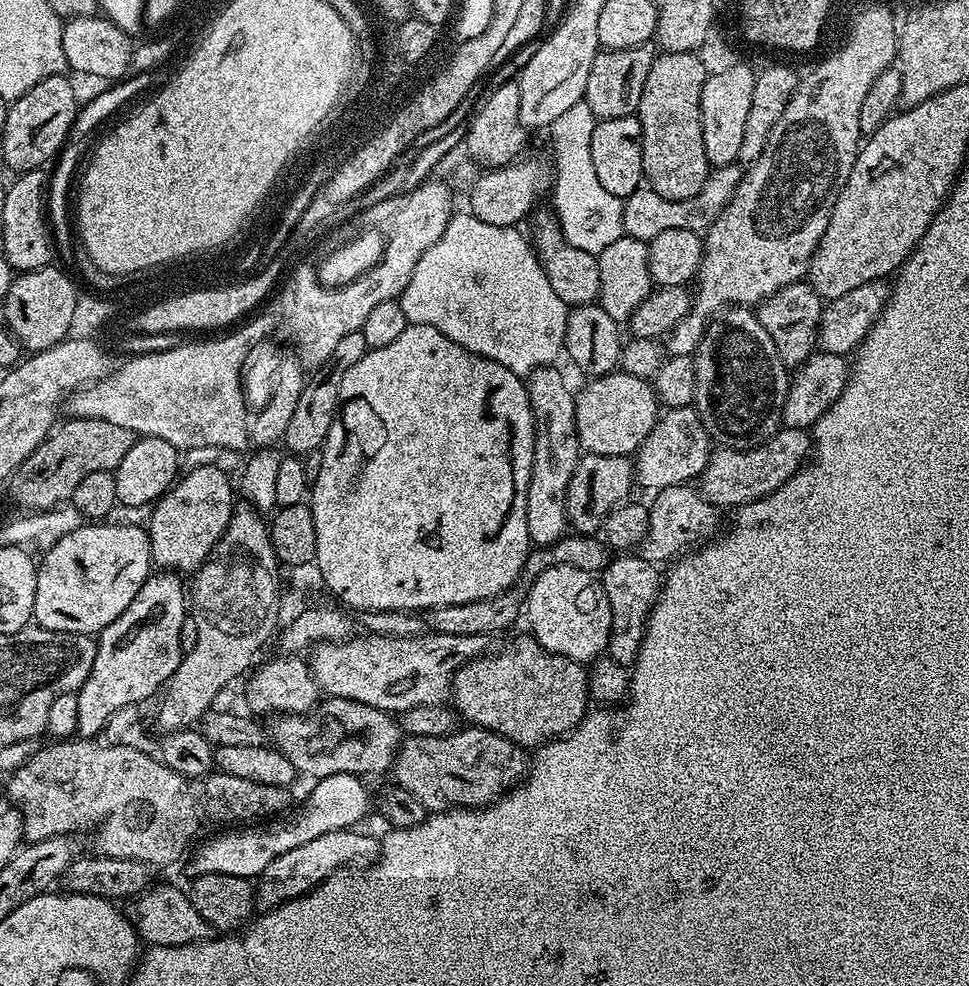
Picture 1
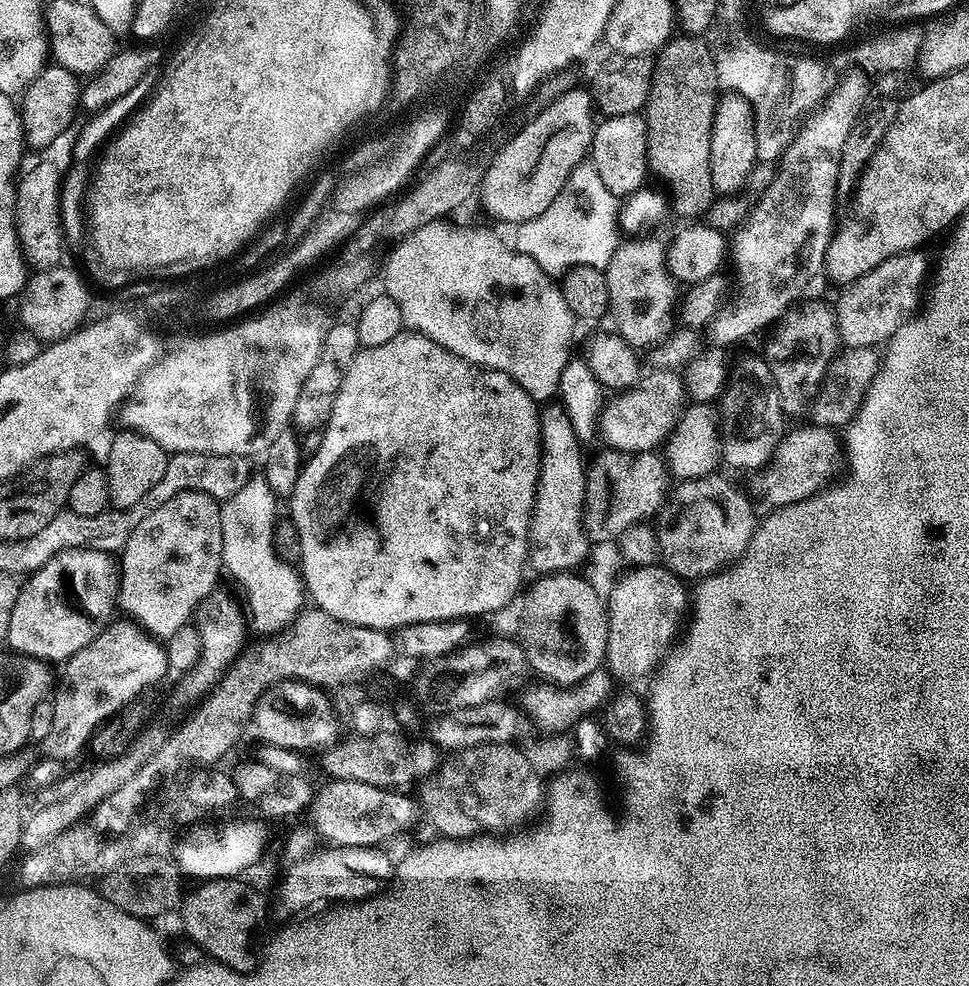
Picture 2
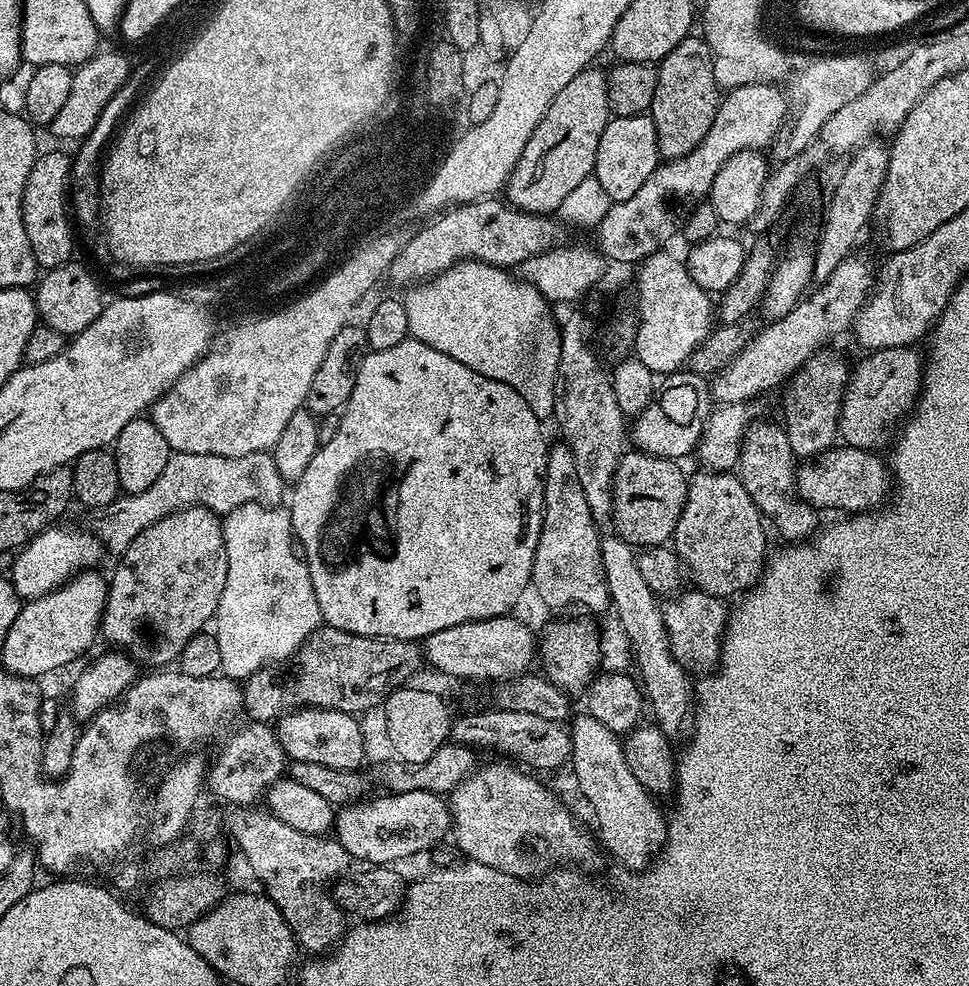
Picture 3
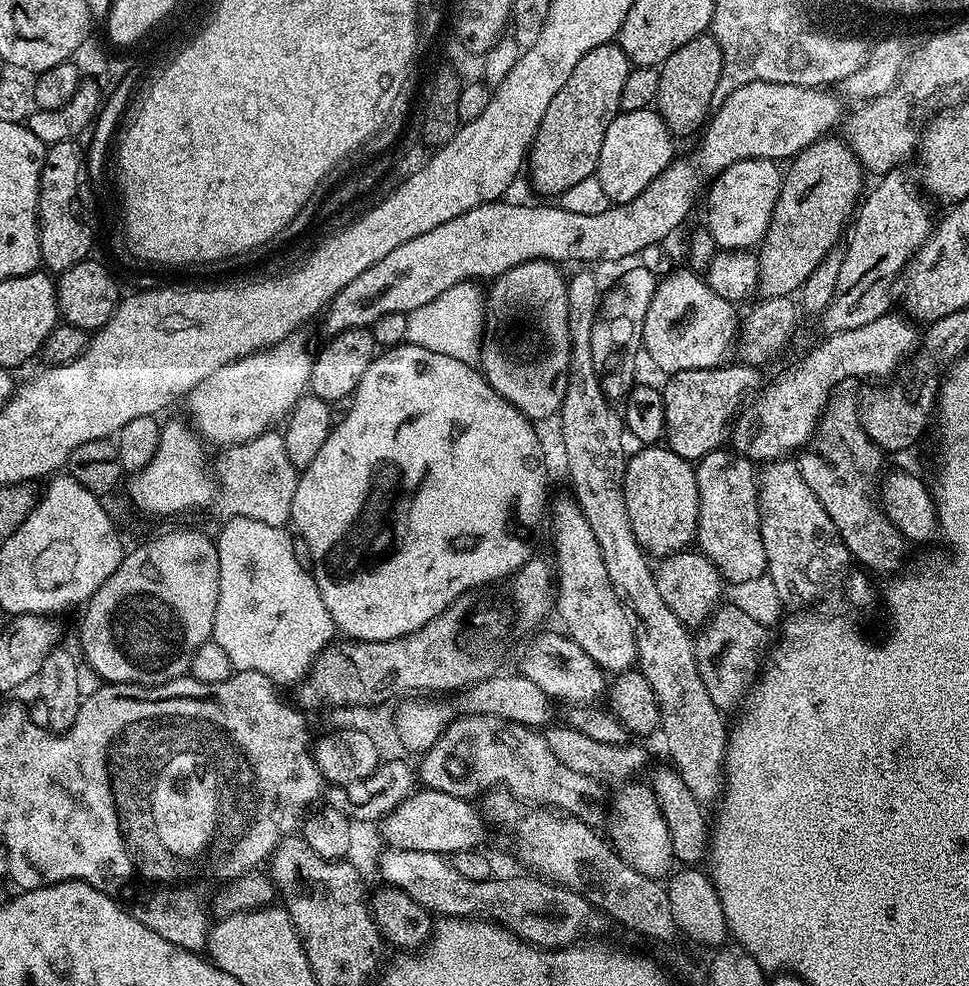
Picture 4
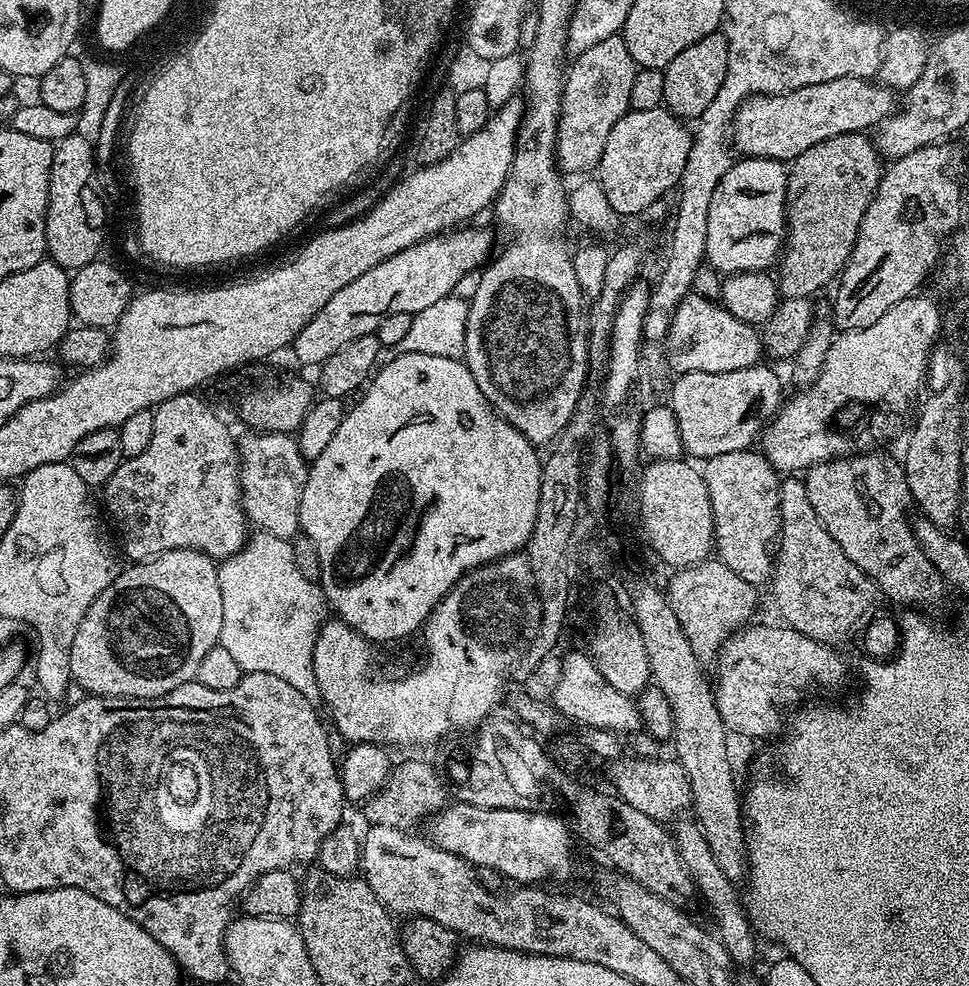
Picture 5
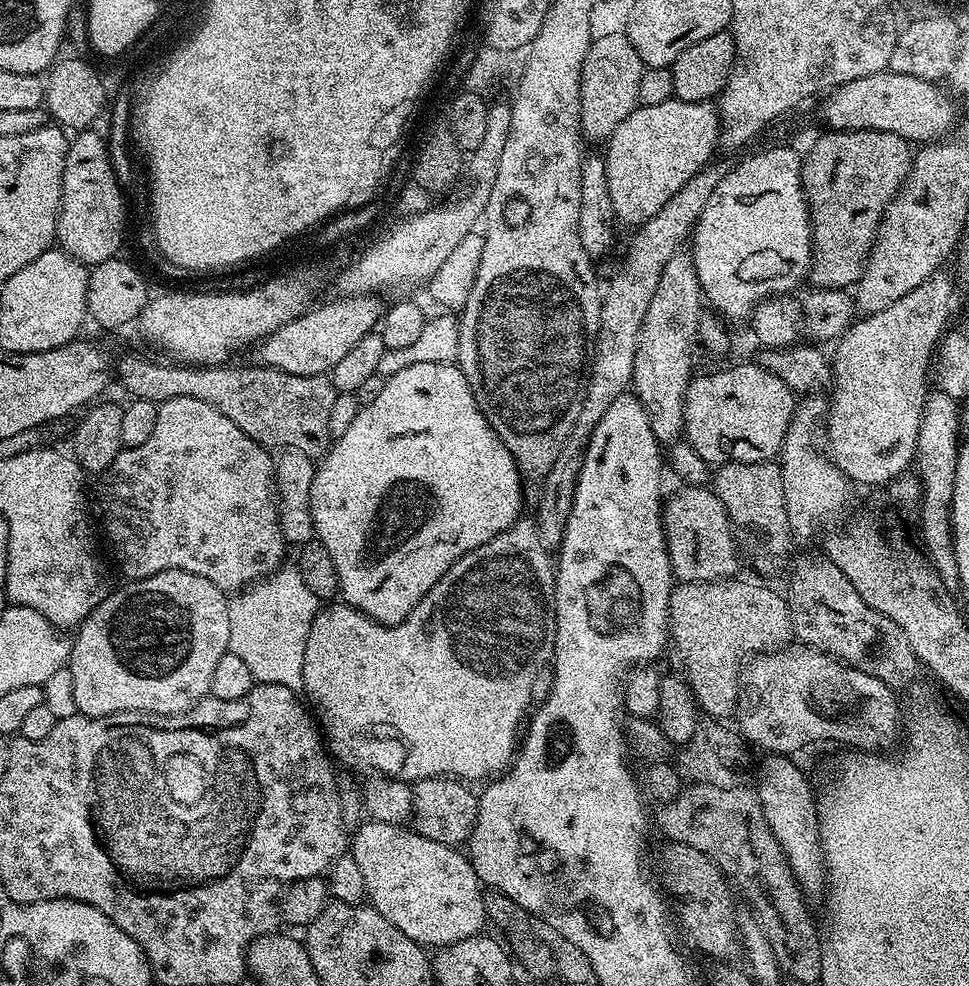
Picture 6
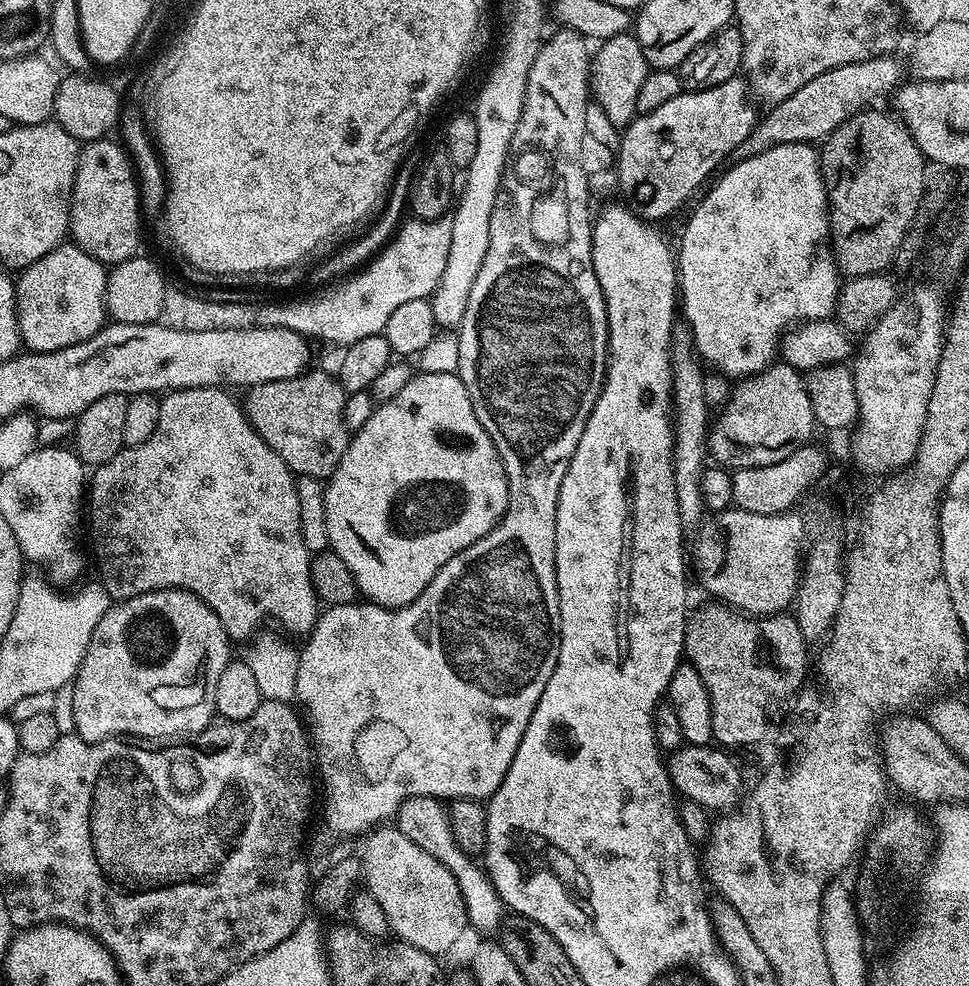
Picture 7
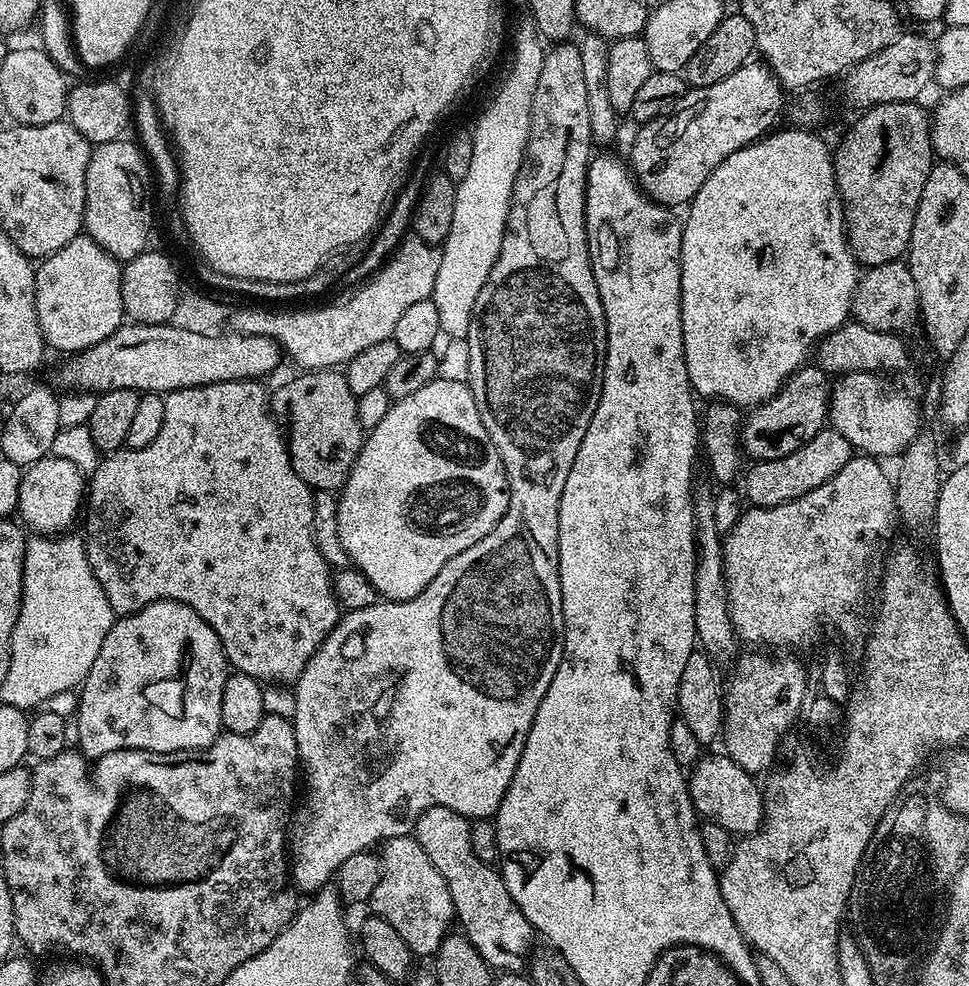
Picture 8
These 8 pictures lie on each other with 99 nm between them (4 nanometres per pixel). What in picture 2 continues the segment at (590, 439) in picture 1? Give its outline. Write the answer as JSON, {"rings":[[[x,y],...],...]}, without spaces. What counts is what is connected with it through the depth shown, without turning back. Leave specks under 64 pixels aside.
{"rings":[[[652,370],[641,379],[639,385],[634,388],[626,388],[615,393],[616,396],[605,403],[600,411],[598,423],[599,439],[604,439],[609,449],[617,452],[651,452],[659,449],[667,441],[668,436],[674,430],[674,426],[680,421],[680,413],[686,404],[686,393],[683,379],[672,370]]]}

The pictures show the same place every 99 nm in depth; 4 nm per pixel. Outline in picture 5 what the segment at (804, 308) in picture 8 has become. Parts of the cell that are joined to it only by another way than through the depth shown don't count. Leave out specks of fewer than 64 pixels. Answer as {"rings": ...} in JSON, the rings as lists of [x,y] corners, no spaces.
{"rings":[[[718,182],[718,190],[714,190],[714,198],[710,198],[710,218],[706,222],[707,263],[721,274],[733,272],[758,272],[768,270],[777,263],[784,247],[786,235],[786,192],[782,192],[782,184],[723,184]]]}

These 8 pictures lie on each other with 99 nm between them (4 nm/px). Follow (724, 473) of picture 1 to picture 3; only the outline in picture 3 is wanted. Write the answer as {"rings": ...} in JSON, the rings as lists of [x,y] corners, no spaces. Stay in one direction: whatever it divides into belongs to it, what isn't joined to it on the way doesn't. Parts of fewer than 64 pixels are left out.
{"rings":[[[833,446],[811,462],[801,463],[797,467],[796,490],[802,500],[817,510],[845,508],[845,513],[855,514],[879,509],[893,491],[894,476],[889,465],[885,461],[883,464],[876,456],[879,455],[872,450]]]}

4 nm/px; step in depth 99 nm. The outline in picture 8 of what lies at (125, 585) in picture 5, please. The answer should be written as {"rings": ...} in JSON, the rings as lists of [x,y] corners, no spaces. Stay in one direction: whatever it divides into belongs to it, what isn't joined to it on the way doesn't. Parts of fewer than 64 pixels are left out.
{"rings":[[[159,600],[158,602],[150,602],[134,614],[119,617],[106,634],[106,639],[102,642],[102,650],[98,650],[98,658],[94,658],[94,666],[90,666],[90,674],[86,674],[83,685],[78,692],[79,704],[74,719],[78,724],[79,751],[89,761],[95,762],[100,757],[123,748],[137,748],[147,752],[166,752],[169,754],[191,754],[209,748],[222,735],[222,690],[224,689],[225,675],[224,647],[218,634],[214,634],[212,627],[190,606],[177,600]]]}

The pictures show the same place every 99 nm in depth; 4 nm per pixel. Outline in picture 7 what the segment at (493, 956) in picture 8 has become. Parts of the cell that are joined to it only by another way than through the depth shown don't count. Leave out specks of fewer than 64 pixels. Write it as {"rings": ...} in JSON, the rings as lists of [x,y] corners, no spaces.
{"rings":[[[434,796],[406,798],[398,806],[394,826],[399,832],[406,834],[406,838],[410,838],[410,842],[414,842],[414,846],[422,846],[422,850],[426,850],[426,854],[434,854],[434,858],[438,858],[438,862],[442,862],[442,866],[446,866],[446,870],[450,870],[450,874],[454,874],[460,887],[460,897],[468,908],[469,925],[473,929],[476,927],[481,928],[484,932],[495,933],[500,927],[506,909],[501,904],[499,896],[496,895],[496,888],[488,879],[487,871],[454,842],[445,805]]]}

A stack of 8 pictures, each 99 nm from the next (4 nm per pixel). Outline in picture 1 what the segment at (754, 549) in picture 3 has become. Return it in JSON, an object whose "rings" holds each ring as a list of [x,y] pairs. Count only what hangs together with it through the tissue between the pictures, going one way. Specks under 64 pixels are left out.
{"rings":[[[687,484],[666,486],[653,496],[656,497],[650,500],[650,522],[646,538],[638,549],[643,560],[650,560],[657,566],[663,565],[663,560],[675,562],[681,556],[691,553],[697,545],[703,546],[717,535],[716,527],[720,524],[719,518],[716,517],[718,509],[706,497],[701,496],[695,487]]]}

